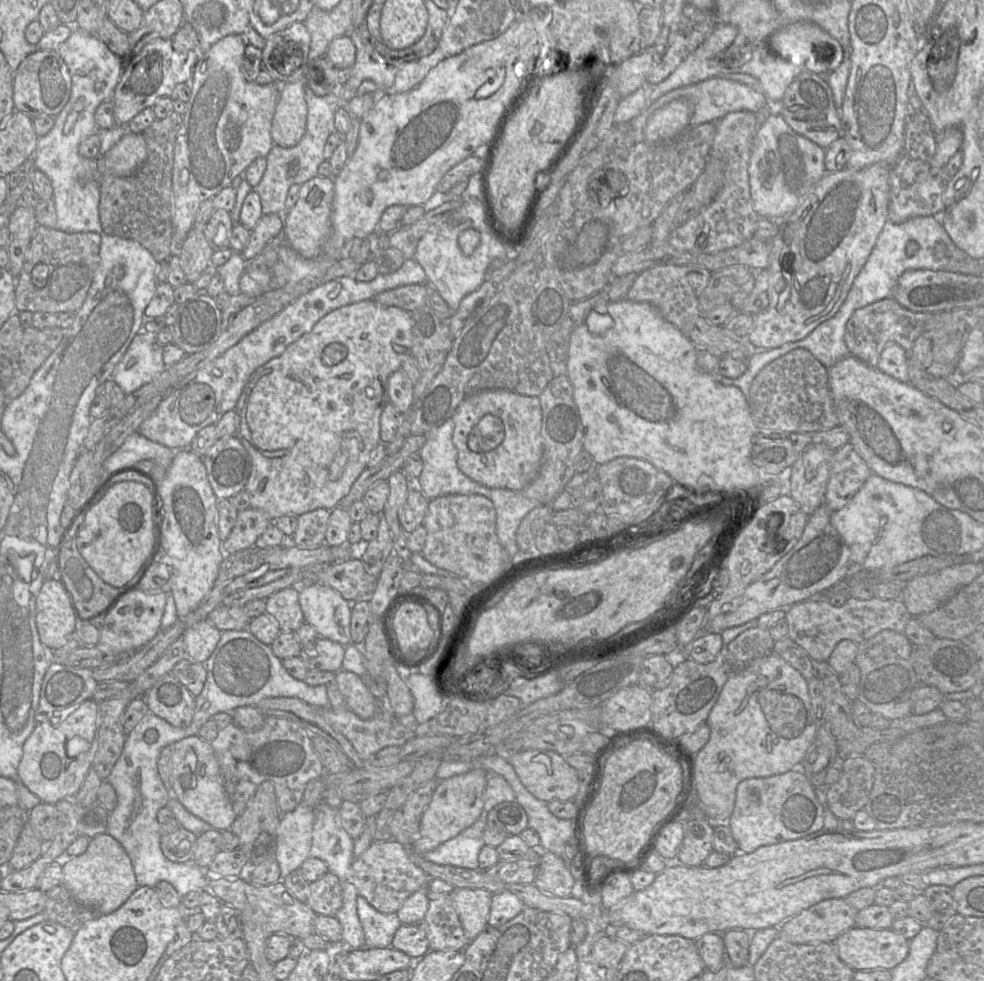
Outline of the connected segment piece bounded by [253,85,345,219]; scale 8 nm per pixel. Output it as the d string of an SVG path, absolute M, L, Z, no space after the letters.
M307 85L305 88L305 100L307 103L307 122L304 136L296 146L291 148L283 148L274 145L266 156L267 166L261 180L257 186L253 187L260 197L263 214L281 214L284 219L284 214L286 213L285 201L291 185L302 185L311 178L317 176L318 167L324 161L323 151L326 141L335 131L335 113L341 105L345 105L341 103L337 92L325 96L317 96Z

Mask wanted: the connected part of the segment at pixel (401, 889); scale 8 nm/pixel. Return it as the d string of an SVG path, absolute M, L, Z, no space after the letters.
M393 838L388 841L373 842L350 869L350 882L360 896L377 911L384 914L397 913L402 904L415 892L428 888L430 878L412 861L412 851Z

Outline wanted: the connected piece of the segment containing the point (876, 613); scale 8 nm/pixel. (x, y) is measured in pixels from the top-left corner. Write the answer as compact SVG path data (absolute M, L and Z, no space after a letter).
M850 596L841 607L831 605L826 597L796 603L786 609L784 619L788 624L788 636L807 652L811 660L826 662L840 641L849 639L859 644L883 630L904 632L911 617L900 598L860 600Z

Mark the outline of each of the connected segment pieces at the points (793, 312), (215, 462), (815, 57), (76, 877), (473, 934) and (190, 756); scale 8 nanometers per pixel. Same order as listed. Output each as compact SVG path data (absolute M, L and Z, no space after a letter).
M875 163L862 169L844 168L837 172L827 172L814 190L805 198L805 200L792 213L779 218L776 221L778 233L770 241L769 257L769 281L768 281L768 307L760 313L753 316L753 328L748 335L748 339L756 350L770 350L781 347L784 344L796 342L806 338L817 326L832 318L845 302L854 280L866 264L877 240L888 221L890 187L889 175L892 164Z
M238 435L219 438L202 460L217 499L228 499L245 490L251 473L251 459Z
M799 21L782 26L768 39L770 49L781 58L816 74L828 74L837 69L844 59L844 49L840 42L809 21Z
M108 833L99 834L90 839L87 850L79 856L66 856L62 860L62 885L74 899L83 906L95 909L99 914L116 911L138 888L132 862L123 846Z
M454 888L451 898L466 937L472 942L488 925L492 895L484 889Z
M199 735L174 743L171 759L171 795L190 813L219 831L230 830L237 815L225 789L221 769L210 742Z

